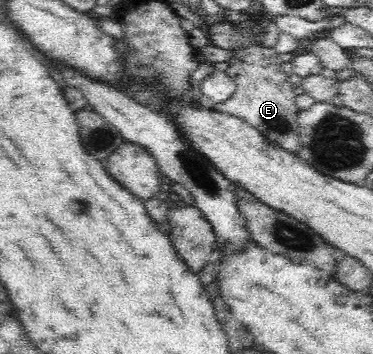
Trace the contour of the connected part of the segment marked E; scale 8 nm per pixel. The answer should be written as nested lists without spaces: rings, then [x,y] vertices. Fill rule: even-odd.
[[[259,41],[234,50],[228,60],[226,73],[235,81],[236,90],[227,100],[211,103],[211,109],[247,121],[273,145],[298,155],[302,147],[298,127],[300,109],[295,104],[295,86],[287,79],[288,74],[283,72],[281,64],[283,60],[279,53],[273,47],[261,45]]]

